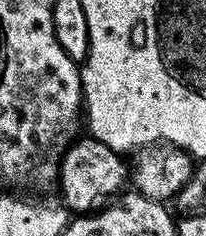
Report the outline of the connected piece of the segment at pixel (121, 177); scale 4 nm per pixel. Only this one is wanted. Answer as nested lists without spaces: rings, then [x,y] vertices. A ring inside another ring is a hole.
[[[83,137],[58,163],[58,184],[63,206],[72,213],[95,213],[108,206],[125,190],[124,182],[130,179],[130,167],[124,164],[125,156],[119,151],[110,149],[102,141],[91,137]]]

